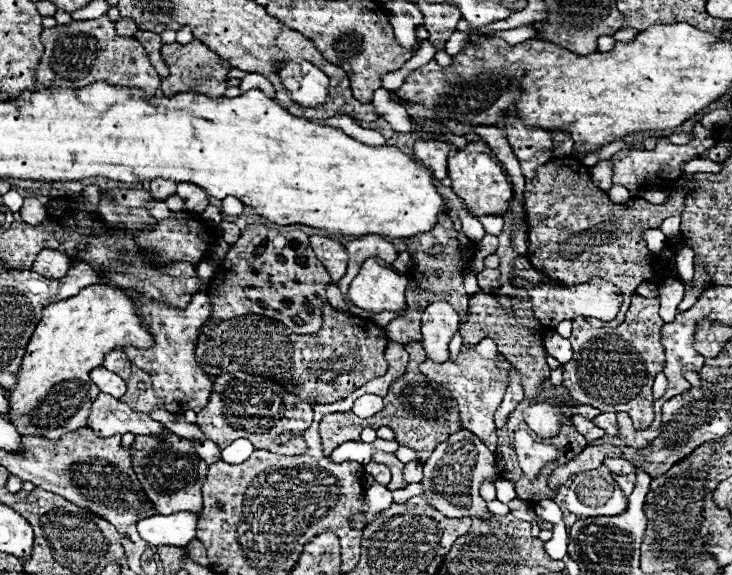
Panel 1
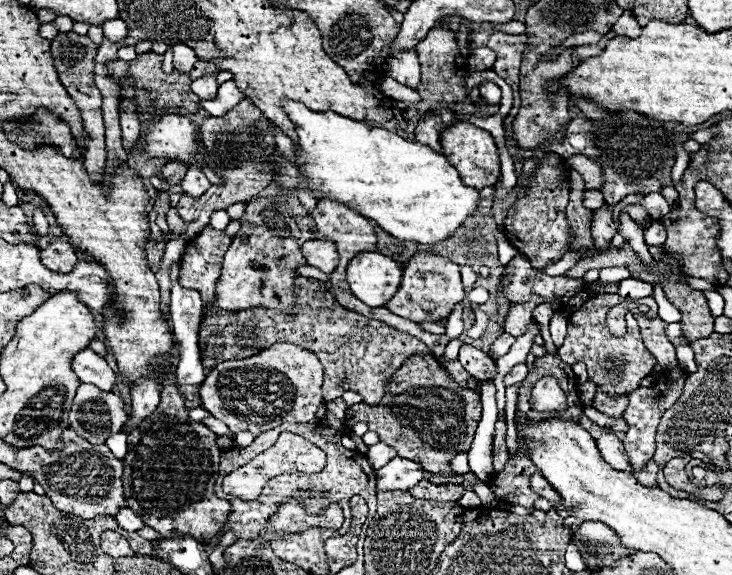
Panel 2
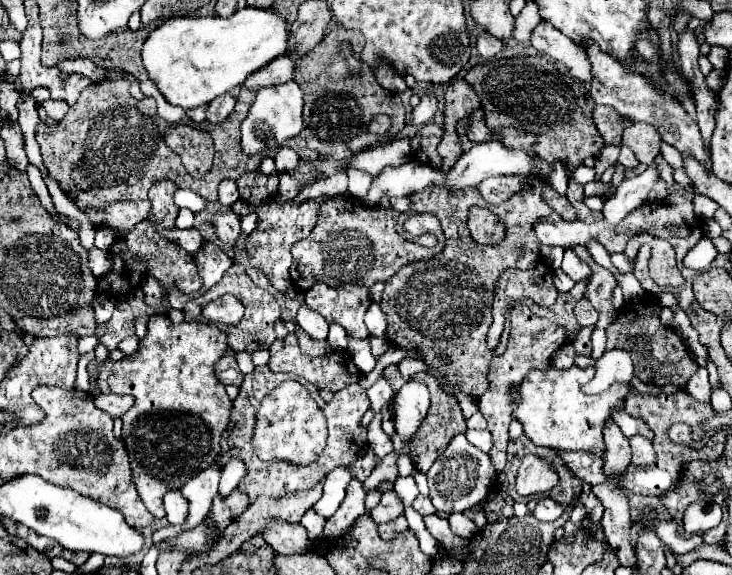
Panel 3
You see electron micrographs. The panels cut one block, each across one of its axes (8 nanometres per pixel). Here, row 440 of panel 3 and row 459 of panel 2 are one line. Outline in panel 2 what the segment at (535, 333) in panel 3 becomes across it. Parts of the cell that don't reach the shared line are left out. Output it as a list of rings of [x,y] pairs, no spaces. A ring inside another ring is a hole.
[[[504,414],[498,416],[498,422],[496,422],[496,432],[494,432],[494,472],[502,472],[504,466],[508,463],[508,450],[506,450],[506,438],[507,424]]]

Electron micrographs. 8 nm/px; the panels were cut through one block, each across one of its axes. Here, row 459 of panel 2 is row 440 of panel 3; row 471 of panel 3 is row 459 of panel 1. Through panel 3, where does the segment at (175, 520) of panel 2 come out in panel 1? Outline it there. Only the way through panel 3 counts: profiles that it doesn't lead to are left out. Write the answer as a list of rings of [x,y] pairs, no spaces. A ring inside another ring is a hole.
[[[174,432],[166,434],[166,438],[136,436],[130,452],[132,466],[142,484],[142,490],[146,492],[158,514],[174,512],[198,514],[202,510],[202,482],[206,478],[208,464],[202,462],[198,454],[194,454],[192,440],[186,440]]]

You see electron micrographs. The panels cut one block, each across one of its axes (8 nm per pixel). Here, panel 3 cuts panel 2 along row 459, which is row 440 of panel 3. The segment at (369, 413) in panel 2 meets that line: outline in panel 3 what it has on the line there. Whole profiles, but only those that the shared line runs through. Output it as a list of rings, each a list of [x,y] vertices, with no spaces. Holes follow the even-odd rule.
[[[424,376],[426,384],[428,384],[428,390],[430,390],[430,410],[426,414],[426,418],[422,420],[422,426],[414,432],[414,438],[410,438],[408,442],[408,454],[416,466],[416,470],[420,472],[426,472],[430,470],[432,462],[436,462],[438,454],[442,454],[442,450],[446,450],[446,446],[452,442],[454,434],[464,434],[466,432],[466,418],[462,416],[462,410],[460,410],[460,404],[454,396],[446,394],[444,390],[440,390],[440,384],[436,382],[436,378],[432,376]]]

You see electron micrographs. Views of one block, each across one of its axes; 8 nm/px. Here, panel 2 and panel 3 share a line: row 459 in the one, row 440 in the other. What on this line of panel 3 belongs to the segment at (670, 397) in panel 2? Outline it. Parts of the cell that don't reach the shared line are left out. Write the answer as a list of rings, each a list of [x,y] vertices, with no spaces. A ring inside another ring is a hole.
[[[632,436],[630,446],[632,446],[632,464],[634,466],[648,466],[654,462],[656,452],[654,452],[652,440],[644,436]]]

